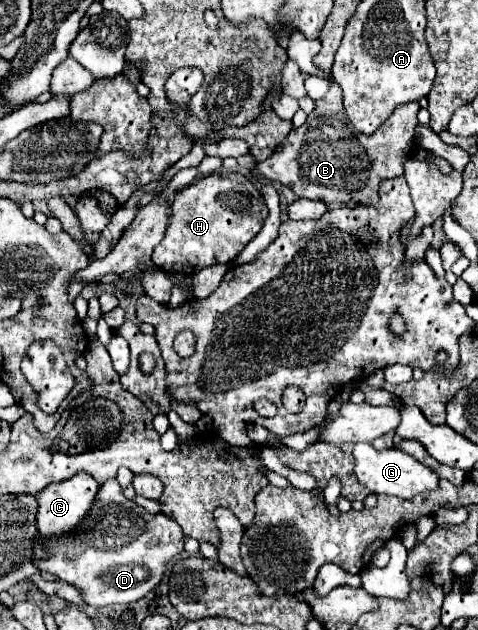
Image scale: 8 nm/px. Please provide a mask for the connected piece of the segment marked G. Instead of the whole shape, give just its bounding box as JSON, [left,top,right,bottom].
[353,443,439,499]

